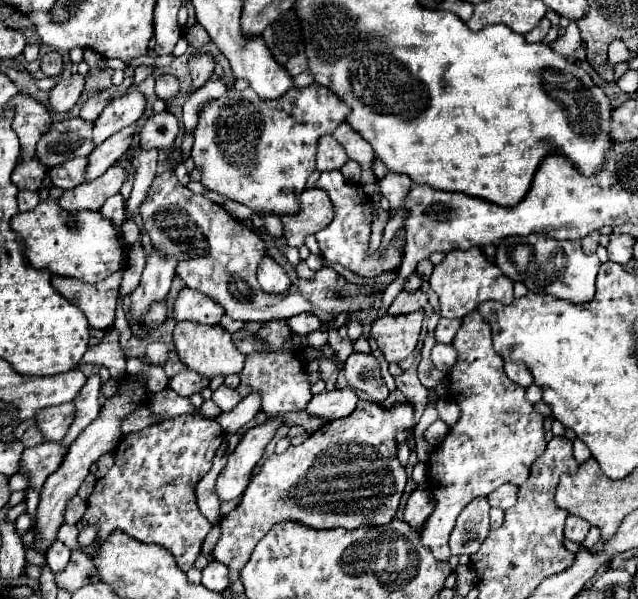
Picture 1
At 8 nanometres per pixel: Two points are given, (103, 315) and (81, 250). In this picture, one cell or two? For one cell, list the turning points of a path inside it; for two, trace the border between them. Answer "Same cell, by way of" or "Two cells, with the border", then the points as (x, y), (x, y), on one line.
Two cells, with the border (52, 274), (74, 277), (79, 279), (79, 281), (95, 284), (98, 283), (98, 280), (106, 279), (111, 273), (124, 269)

